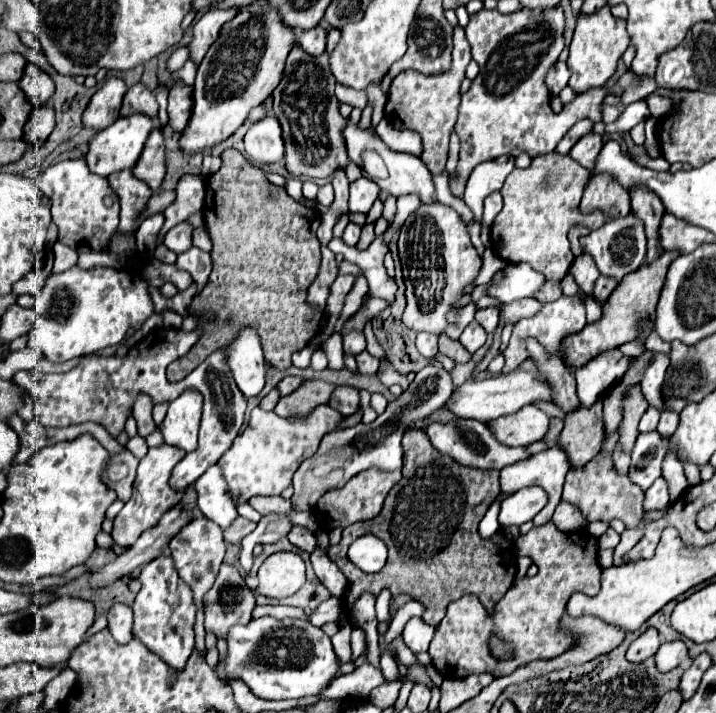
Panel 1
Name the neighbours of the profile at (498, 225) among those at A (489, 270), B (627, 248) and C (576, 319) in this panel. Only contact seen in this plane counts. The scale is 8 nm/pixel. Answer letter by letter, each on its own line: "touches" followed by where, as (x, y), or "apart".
A: touches (498, 254)
B: touches (599, 226)
C: touches (553, 300)

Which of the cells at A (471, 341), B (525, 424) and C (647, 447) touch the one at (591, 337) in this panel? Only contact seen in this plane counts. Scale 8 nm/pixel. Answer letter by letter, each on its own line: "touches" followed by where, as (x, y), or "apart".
A: apart
B: apart
C: apart

